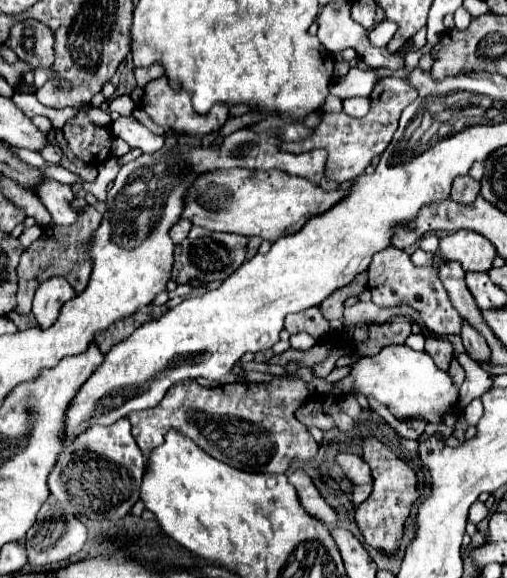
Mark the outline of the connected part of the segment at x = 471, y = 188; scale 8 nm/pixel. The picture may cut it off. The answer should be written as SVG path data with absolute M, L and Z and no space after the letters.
M471 176L455 178L453 190L451 190L451 198L453 198L455 202L471 204L477 196L479 196L479 182L477 182L477 180L473 180Z

